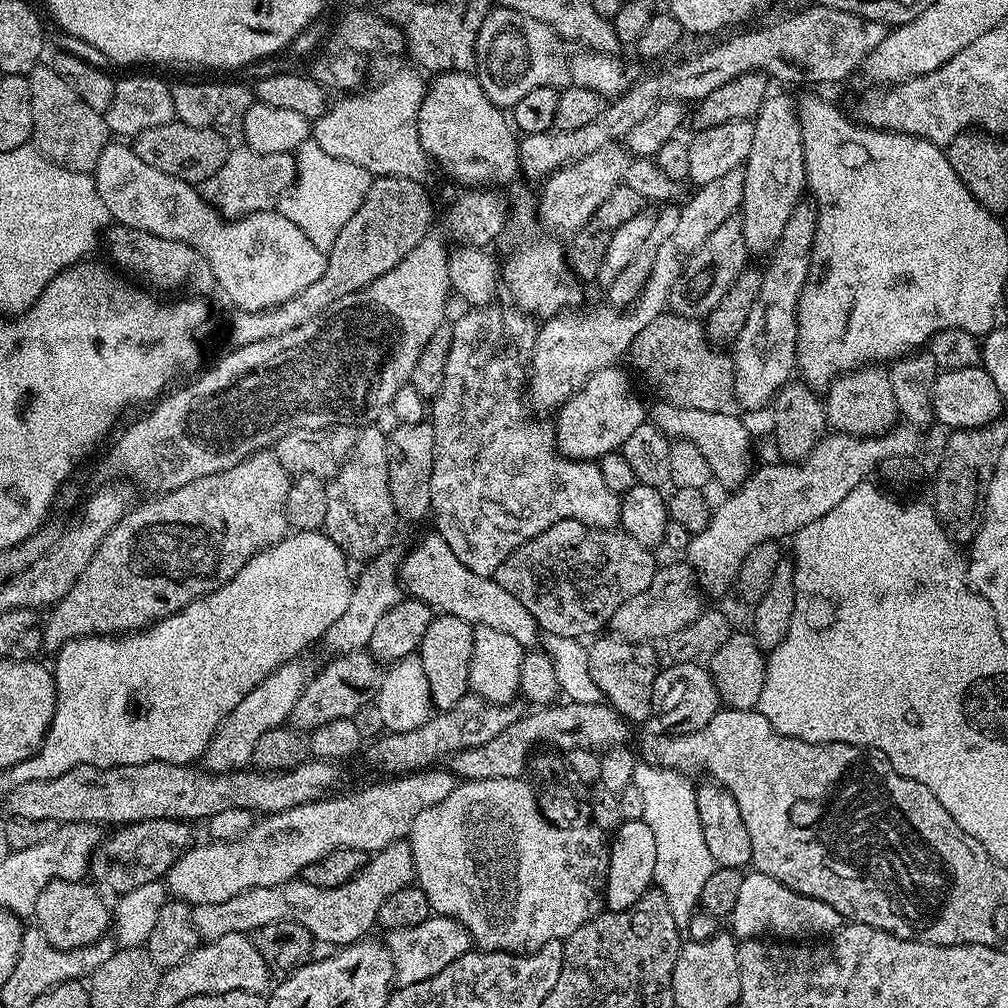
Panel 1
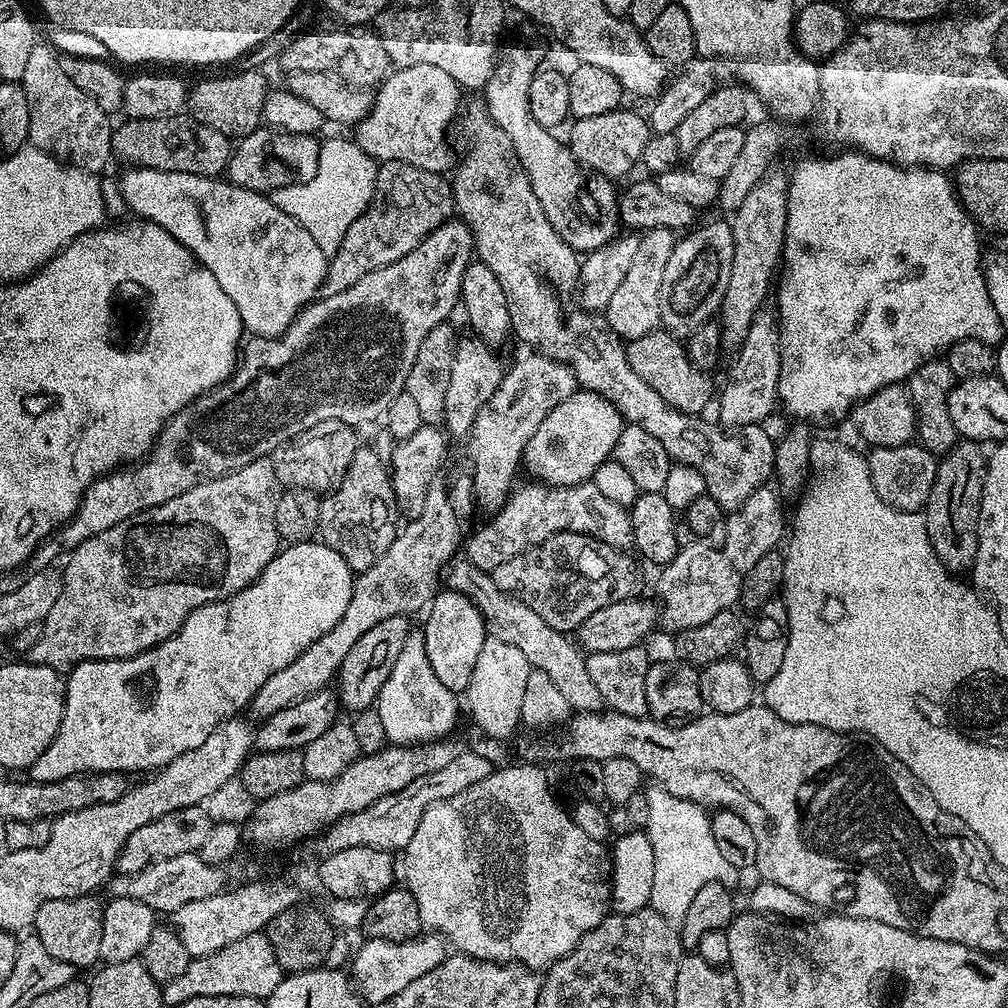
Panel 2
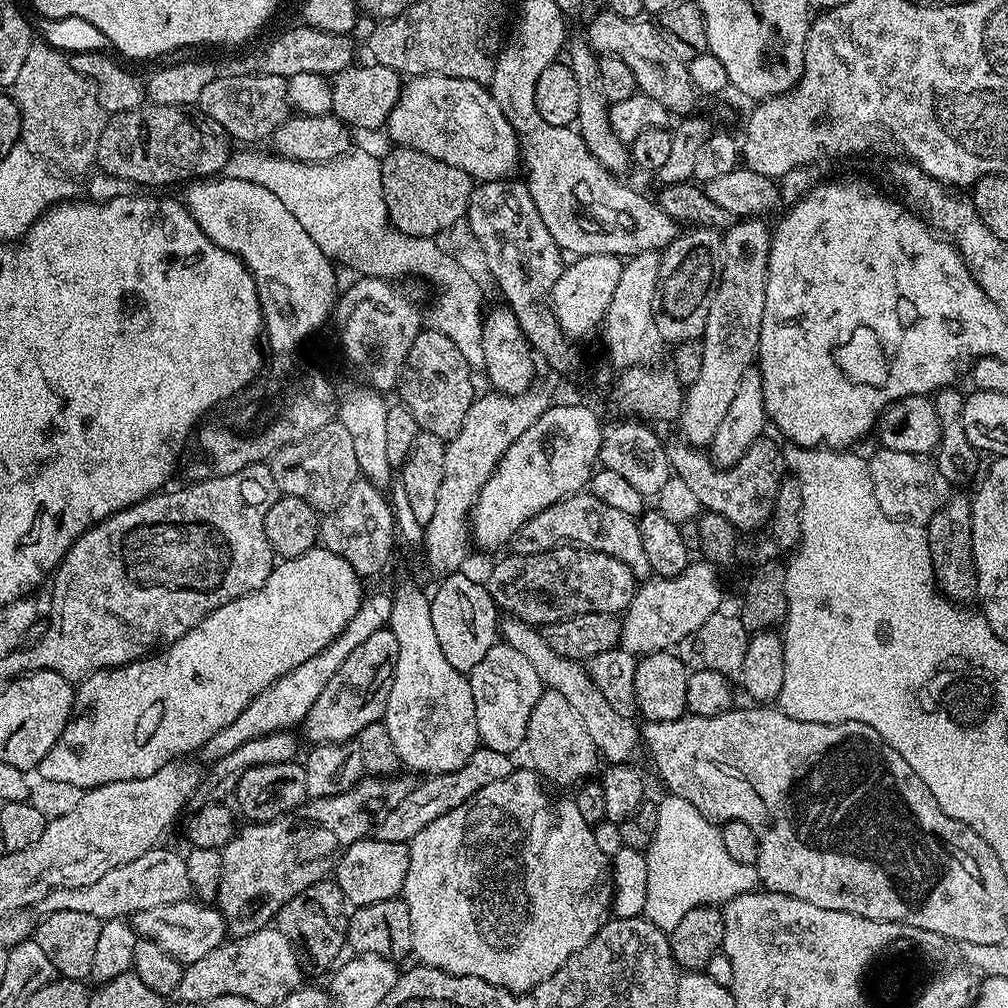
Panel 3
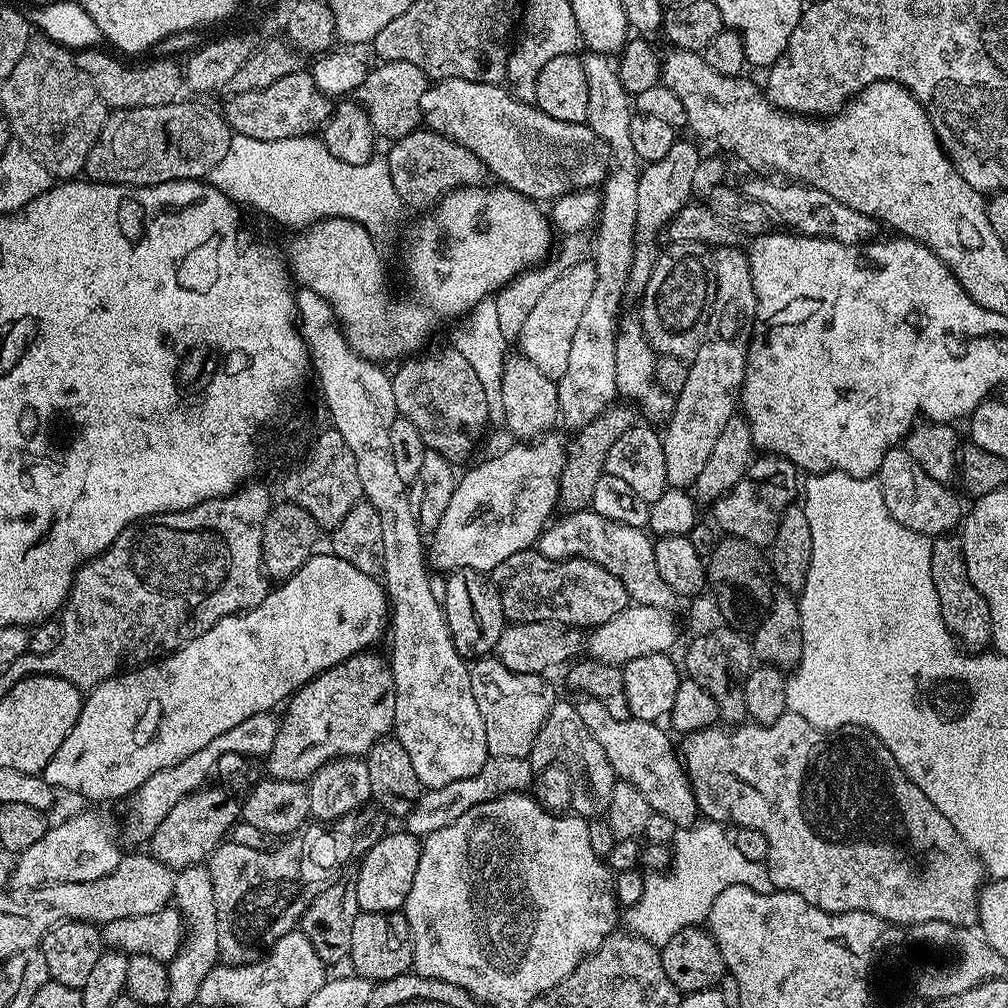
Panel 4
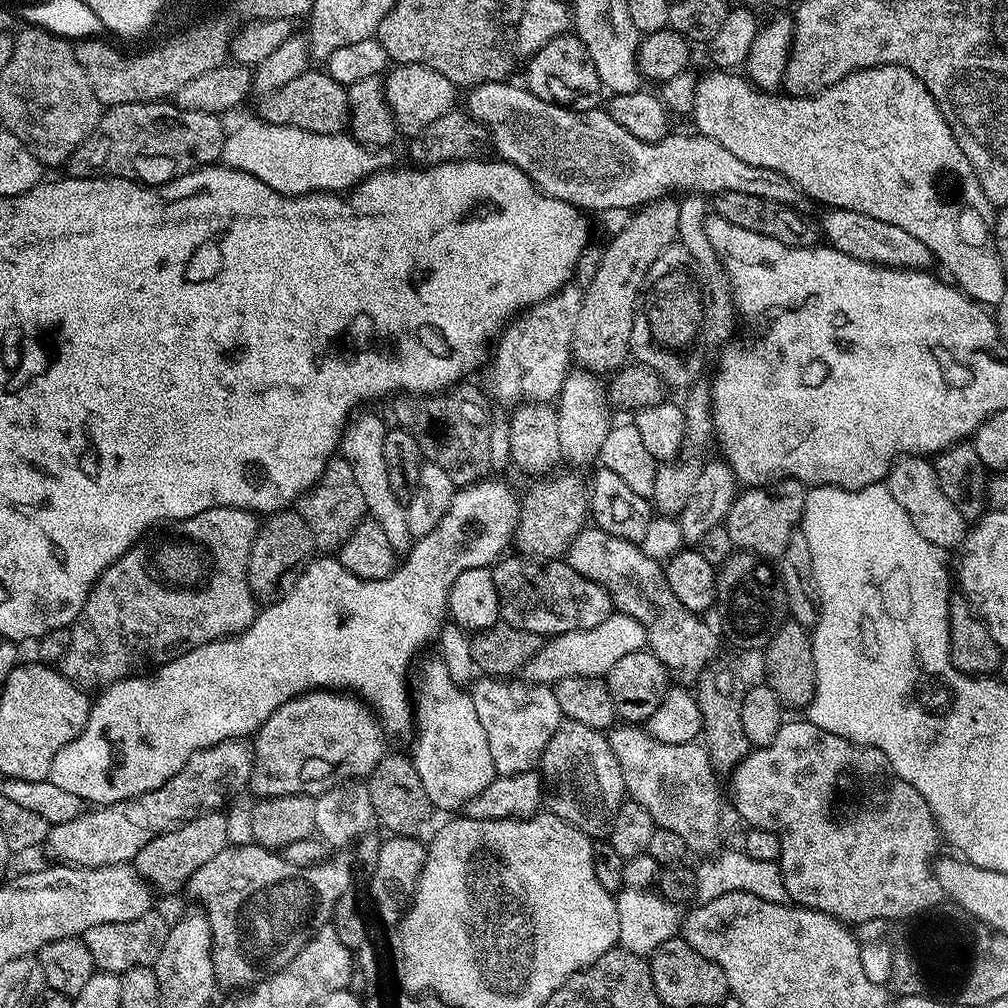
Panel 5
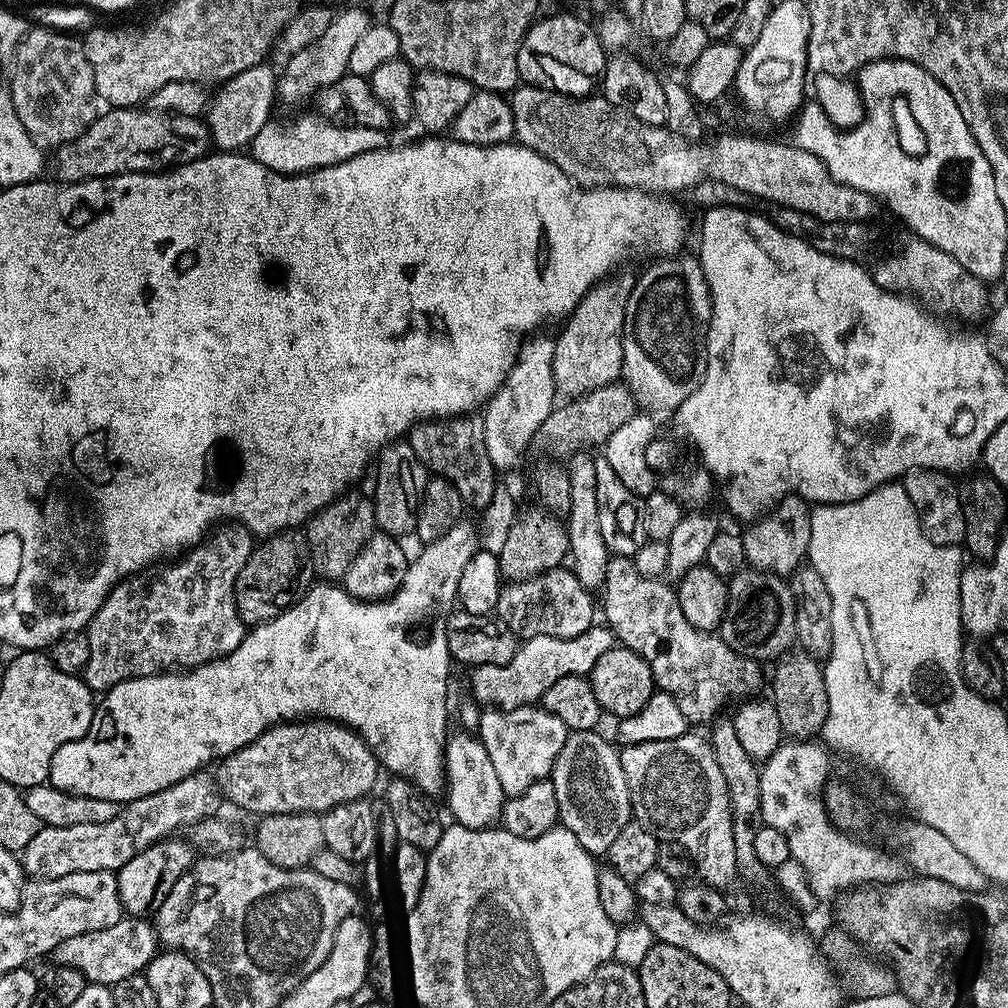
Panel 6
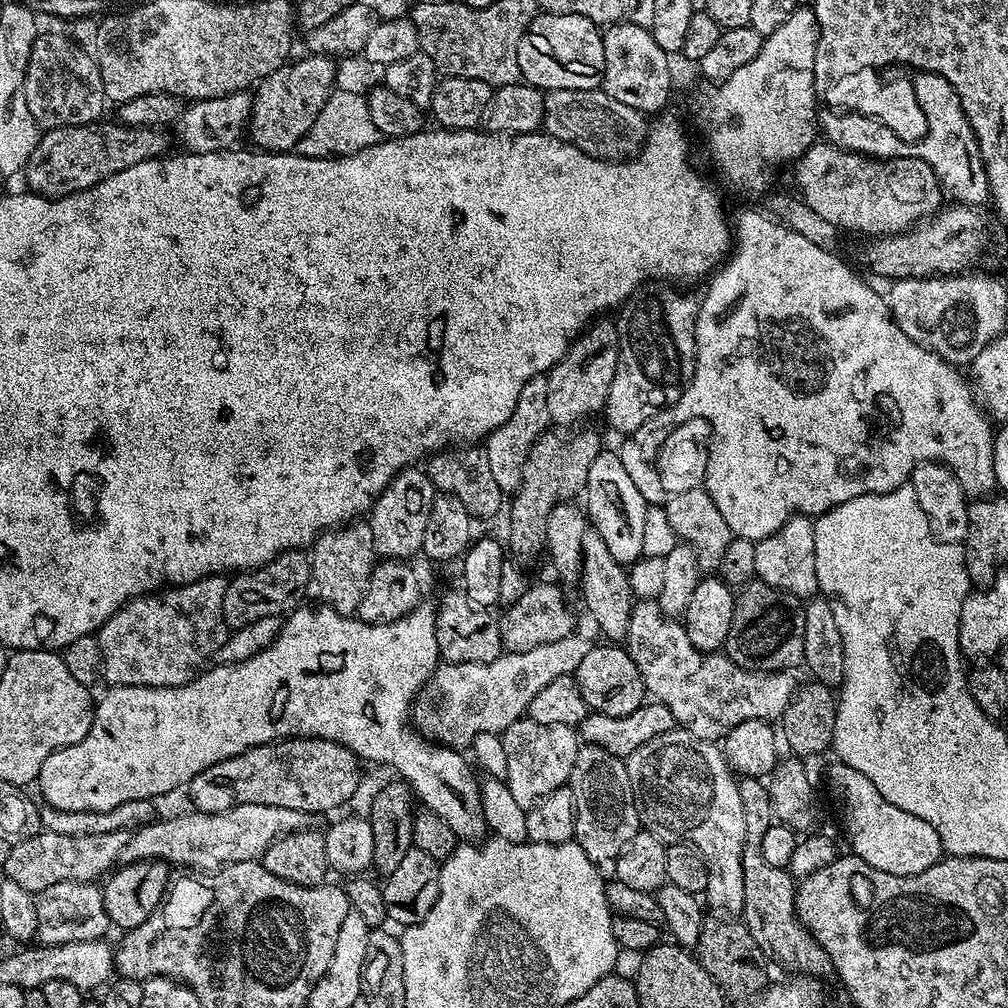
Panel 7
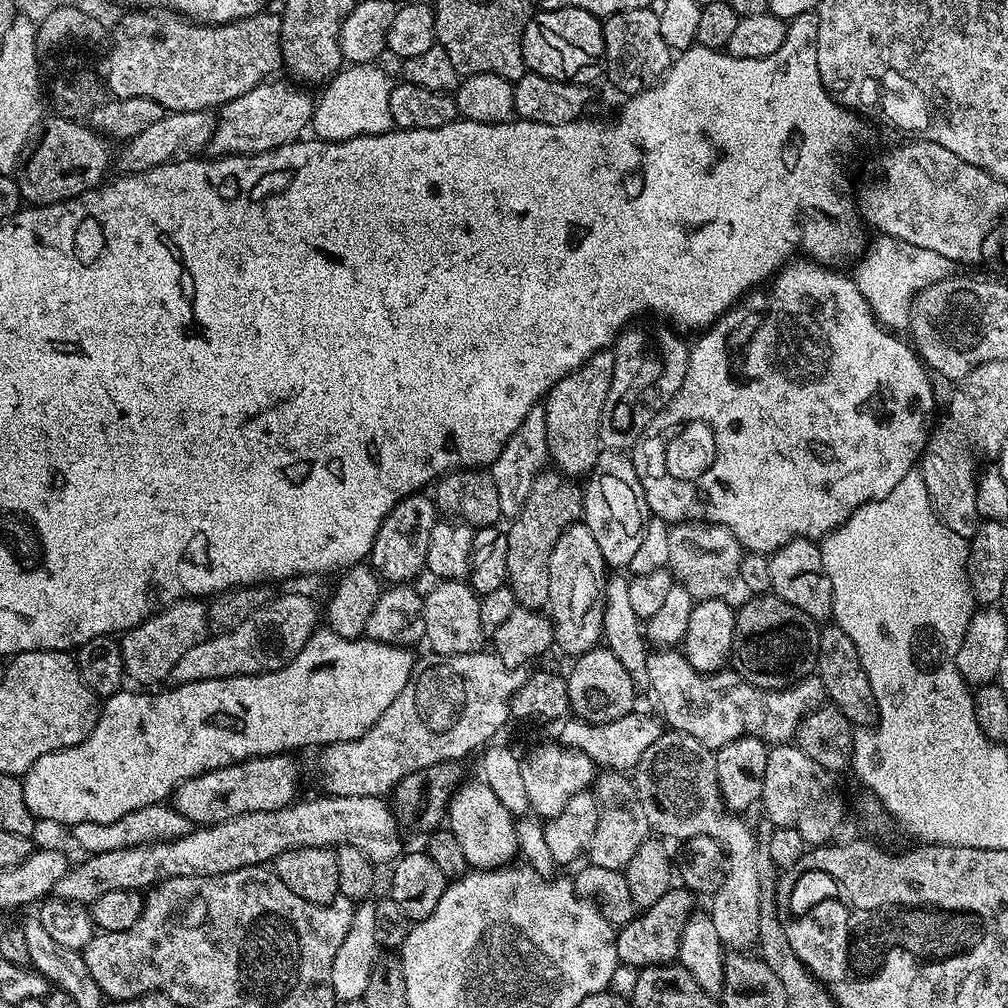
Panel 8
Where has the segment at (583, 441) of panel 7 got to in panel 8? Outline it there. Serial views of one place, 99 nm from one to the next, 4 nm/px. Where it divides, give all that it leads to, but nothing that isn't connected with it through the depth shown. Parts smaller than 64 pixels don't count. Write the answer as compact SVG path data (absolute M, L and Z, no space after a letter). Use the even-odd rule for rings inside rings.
M559 470L541 471L522 506L522 510L507 525L506 570L507 587L514 590L517 605L522 608L543 609L550 594L550 554L554 542L564 531L577 523L584 514L584 489L573 477Z

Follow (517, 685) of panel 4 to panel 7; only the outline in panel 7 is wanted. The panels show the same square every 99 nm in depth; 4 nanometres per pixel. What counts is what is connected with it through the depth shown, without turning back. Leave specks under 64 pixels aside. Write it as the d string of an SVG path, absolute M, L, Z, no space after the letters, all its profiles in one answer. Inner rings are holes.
M521 718L506 729L502 739L506 745L512 746L507 749L506 758L505 777L508 789L510 794L514 794L514 802L518 802L518 806L526 810L536 807L554 790L565 787L577 771L576 756L580 752L581 745L578 743L576 728L540 726L538 722ZM520 732L524 733L520 736ZM519 740L524 744L513 748L513 744L518 743Z

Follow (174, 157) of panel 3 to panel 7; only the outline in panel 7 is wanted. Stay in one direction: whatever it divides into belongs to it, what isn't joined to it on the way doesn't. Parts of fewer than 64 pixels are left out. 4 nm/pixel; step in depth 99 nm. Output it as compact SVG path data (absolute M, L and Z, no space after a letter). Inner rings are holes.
M119 122L104 123L47 129L36 141L34 154L30 154L22 169L22 176L28 179L27 187L38 196L69 196L122 170L130 170L138 166L138 162L163 157L169 151L168 140L159 127L135 128Z

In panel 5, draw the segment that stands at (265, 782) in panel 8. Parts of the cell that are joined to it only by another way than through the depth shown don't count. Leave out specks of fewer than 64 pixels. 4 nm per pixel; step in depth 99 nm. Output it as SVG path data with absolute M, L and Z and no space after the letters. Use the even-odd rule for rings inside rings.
M317 690L278 706L254 733L250 783L257 797L318 797L336 785L367 778L386 755L386 733L365 701L344 690Z

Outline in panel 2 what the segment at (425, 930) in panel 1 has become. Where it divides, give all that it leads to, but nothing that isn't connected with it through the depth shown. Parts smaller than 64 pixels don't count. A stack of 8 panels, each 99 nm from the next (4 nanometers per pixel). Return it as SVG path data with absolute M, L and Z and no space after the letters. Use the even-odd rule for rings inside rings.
M439 934L426 936L406 942L365 939L350 965L351 979L365 1005L374 1006L378 1002L386 1002L390 998L394 998L394 994L406 990L406 986L410 986L410 982L414 982L414 978L422 978L422 974L434 970L434 966L438 966L444 961L444 957L450 952L444 937Z

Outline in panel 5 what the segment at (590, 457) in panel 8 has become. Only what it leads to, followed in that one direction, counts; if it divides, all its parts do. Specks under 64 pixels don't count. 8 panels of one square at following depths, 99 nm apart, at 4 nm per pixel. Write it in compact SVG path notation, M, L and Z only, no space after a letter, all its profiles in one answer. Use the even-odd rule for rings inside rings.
M661 198L633 211L628 225L601 254L592 281L588 288L583 289L582 310L578 313L578 326L574 326L572 359L581 369L593 374L612 374L623 368L629 359L630 330L634 330L638 294L644 289L650 266L654 266L656 259L677 243L679 206L679 199Z

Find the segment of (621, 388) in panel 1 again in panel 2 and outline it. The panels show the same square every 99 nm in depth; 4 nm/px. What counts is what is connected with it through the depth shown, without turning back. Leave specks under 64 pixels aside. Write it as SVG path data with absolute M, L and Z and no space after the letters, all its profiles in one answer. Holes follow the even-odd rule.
M577 390L542 418L542 426L538 426L534 438L530 438L524 448L523 467L529 468L536 475L533 477L545 484L574 486L589 483L594 470L612 456L625 423L622 413L609 400L596 392Z

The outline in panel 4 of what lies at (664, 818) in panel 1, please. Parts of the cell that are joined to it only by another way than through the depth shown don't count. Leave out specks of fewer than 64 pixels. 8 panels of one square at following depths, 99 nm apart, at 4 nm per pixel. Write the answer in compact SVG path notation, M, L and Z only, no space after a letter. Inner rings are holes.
M702 820L691 825L682 826L677 829L672 843L673 859L667 872L659 874L648 874L644 877L642 886L642 898L638 902L627 905L622 920L626 923L627 931L633 932L635 936L646 938L646 942L654 945L662 945L670 942L674 934L683 928L691 928L697 922L704 922L708 919L710 906L714 906L714 898L726 890L726 886L750 886L750 890L759 892L773 891L772 879L764 862L752 862L743 857L735 846L730 834L726 834L723 825L715 821Z

